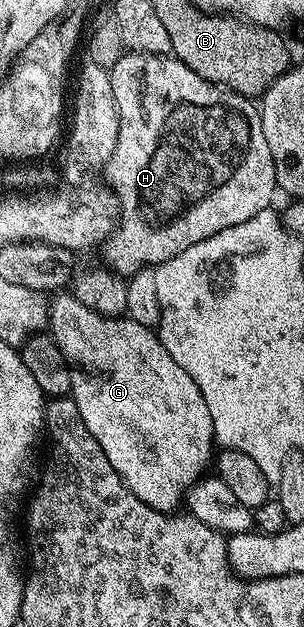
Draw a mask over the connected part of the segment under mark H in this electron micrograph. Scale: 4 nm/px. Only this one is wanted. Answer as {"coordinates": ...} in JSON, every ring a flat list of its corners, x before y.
{"coordinates":[[127,51,114,68,109,69,112,82,112,94,116,94,118,107,118,121,120,130,116,138,116,150,112,158,104,166,105,183,113,188,118,197,118,222,113,234,106,239,101,249,105,267,111,272,117,272,123,278,129,278,140,268,148,268,162,264,165,260,176,258,188,246,196,246,196,242,204,242,204,238,212,238,212,234,220,234,220,230,228,230,228,226,240,226,240,222,248,222,256,214,271,207,274,192,278,188,276,182,276,166,272,166,272,154,268,150,268,141,264,139,264,126,259,105,253,99,241,96,239,92,232,92,221,84,213,84,200,74,192,74,184,62,175,60,173,55,153,56,147,52]]}

